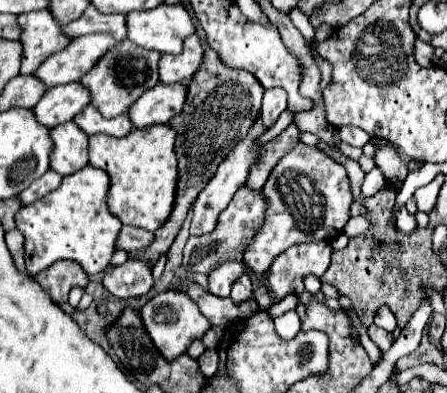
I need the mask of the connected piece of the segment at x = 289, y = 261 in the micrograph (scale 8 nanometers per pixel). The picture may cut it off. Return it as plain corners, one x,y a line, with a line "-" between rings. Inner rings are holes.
303,242
299,246
287,248
271,264
267,281
268,291
275,298
285,298
287,294
303,292
303,276
315,274
321,278
331,262
329,242

